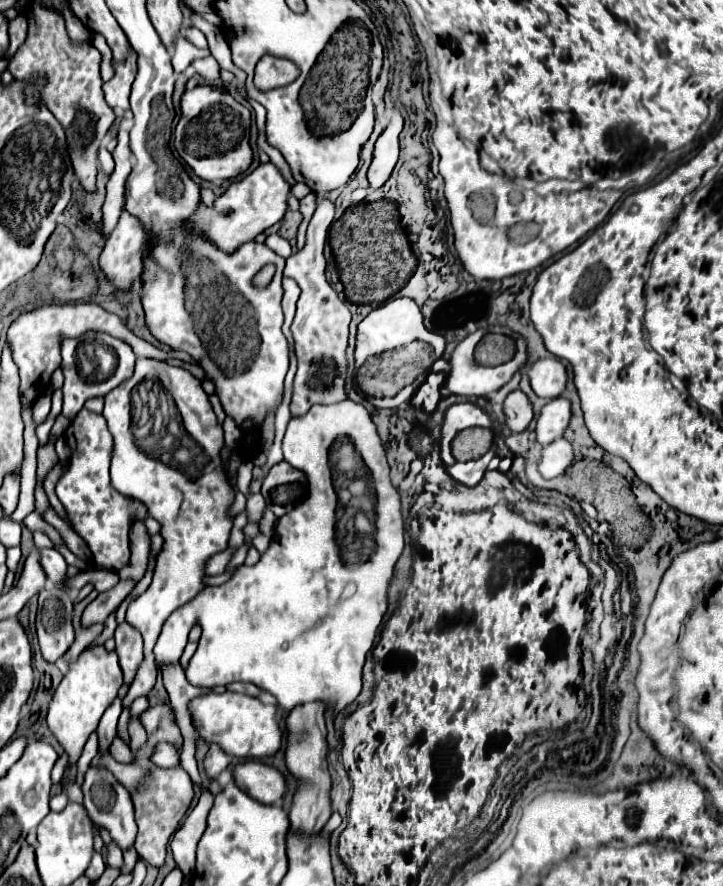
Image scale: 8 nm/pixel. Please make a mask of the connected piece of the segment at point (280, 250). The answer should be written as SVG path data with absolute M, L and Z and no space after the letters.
M269 235L265 240L265 244L284 259L292 255L292 247L289 245L289 241L283 239L281 235Z

